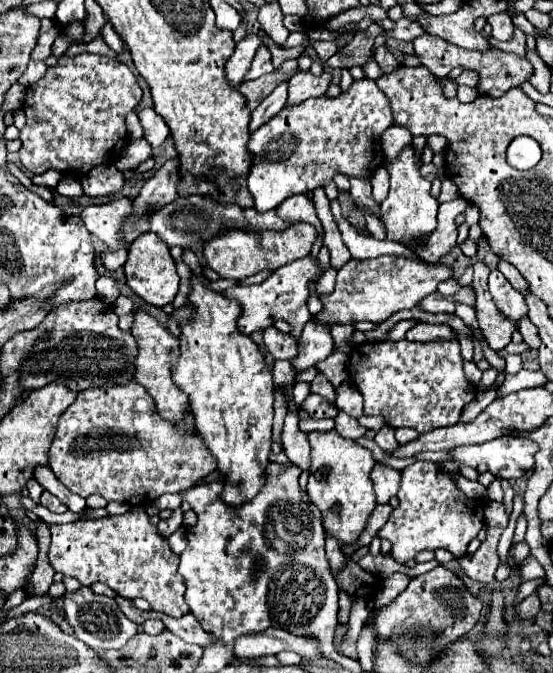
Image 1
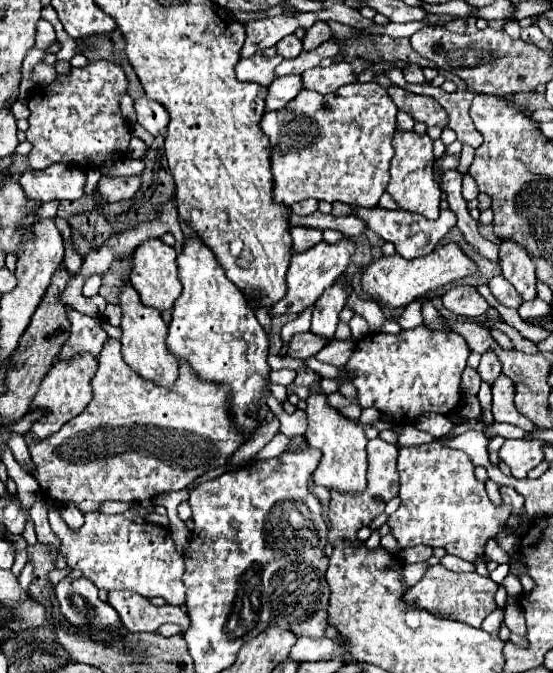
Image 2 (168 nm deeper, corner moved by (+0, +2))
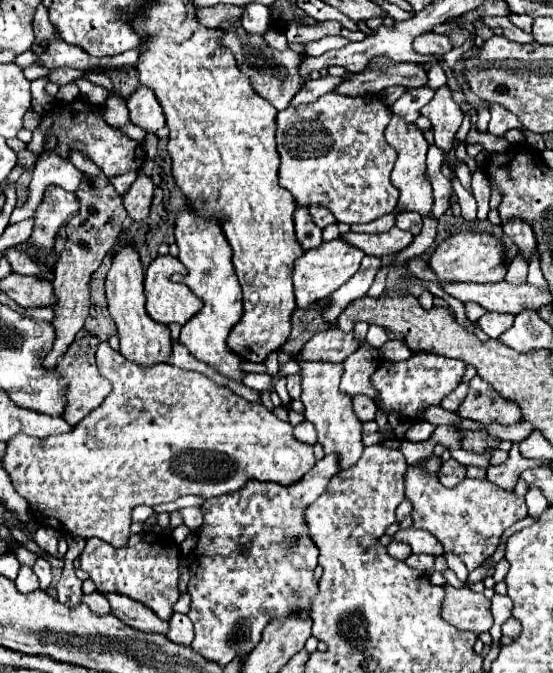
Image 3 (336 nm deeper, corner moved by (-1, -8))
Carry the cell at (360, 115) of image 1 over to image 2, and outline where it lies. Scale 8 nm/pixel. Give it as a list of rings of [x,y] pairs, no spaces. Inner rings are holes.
[[[353,82],[325,96],[301,90],[285,108],[267,112],[259,126],[271,146],[273,202],[291,206],[299,200],[315,198],[365,208],[375,206],[389,182],[389,162],[393,158],[391,140],[397,130],[397,112],[399,110],[391,96],[387,96],[387,90],[375,82]]]

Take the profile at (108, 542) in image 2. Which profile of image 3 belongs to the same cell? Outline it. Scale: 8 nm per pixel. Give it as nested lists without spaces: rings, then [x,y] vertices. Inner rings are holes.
[[[160,530],[134,534],[122,548],[108,546],[106,542],[100,542],[100,538],[90,538],[80,554],[80,568],[90,574],[98,592],[124,594],[136,602],[142,602],[164,622],[170,622],[174,614],[172,606],[180,596],[178,562],[180,546],[174,542],[174,538],[168,538],[168,534]]]

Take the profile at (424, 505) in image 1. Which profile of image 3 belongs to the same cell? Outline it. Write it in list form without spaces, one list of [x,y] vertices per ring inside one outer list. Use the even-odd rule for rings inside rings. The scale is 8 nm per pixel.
[[[432,456],[420,466],[410,466],[406,472],[406,498],[414,504],[414,528],[432,532],[442,542],[444,552],[460,556],[472,572],[492,556],[502,532],[528,516],[528,508],[524,498],[518,498],[514,490],[504,490],[488,480],[464,478],[456,488],[444,488],[438,480],[438,470],[440,458]]]

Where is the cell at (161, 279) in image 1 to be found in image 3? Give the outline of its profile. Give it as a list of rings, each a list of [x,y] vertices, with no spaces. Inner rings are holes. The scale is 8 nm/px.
[[[158,256],[146,270],[146,278],[144,278],[144,292],[146,292],[146,312],[150,314],[152,320],[162,322],[162,324],[186,324],[200,308],[202,308],[202,300],[198,296],[194,296],[188,286],[184,286],[184,276],[188,274],[186,266],[180,264],[178,258],[174,256]]]

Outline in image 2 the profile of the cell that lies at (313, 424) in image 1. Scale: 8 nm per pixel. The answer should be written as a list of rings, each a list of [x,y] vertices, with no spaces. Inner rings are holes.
[[[269,398],[269,404],[271,404],[271,412],[273,416],[279,420],[281,424],[281,432],[285,436],[297,436],[297,434],[305,434],[305,428],[307,428],[307,416],[303,410],[295,410],[295,414],[287,414],[283,410],[283,406],[275,400],[275,398]]]

